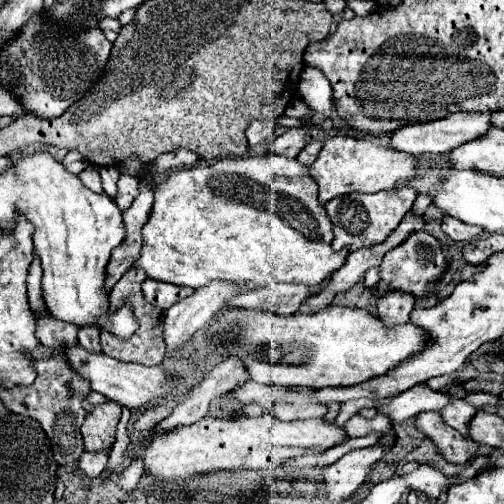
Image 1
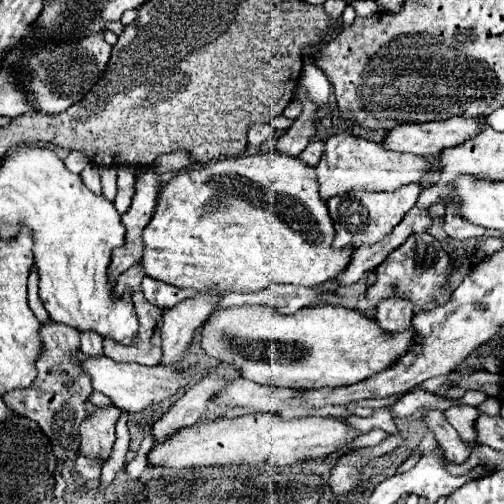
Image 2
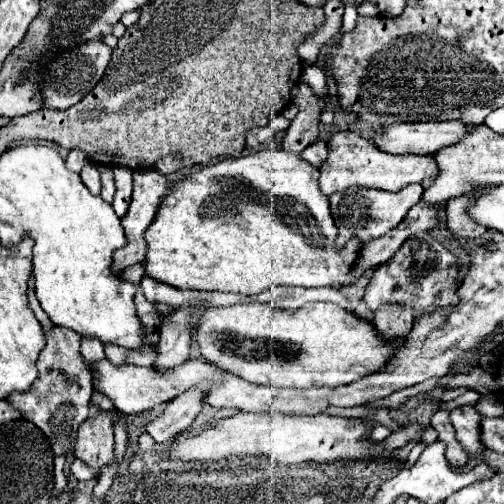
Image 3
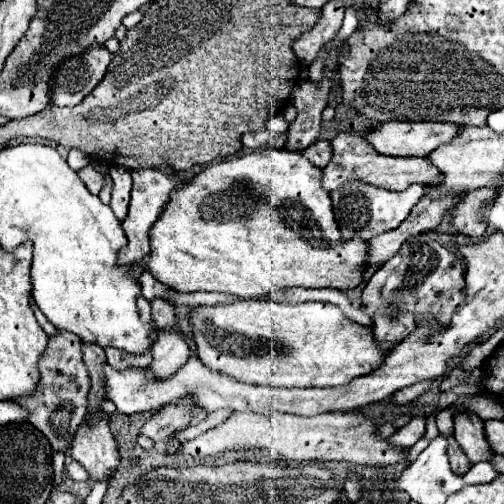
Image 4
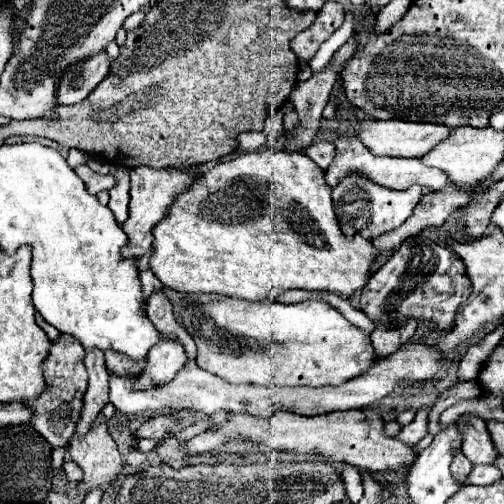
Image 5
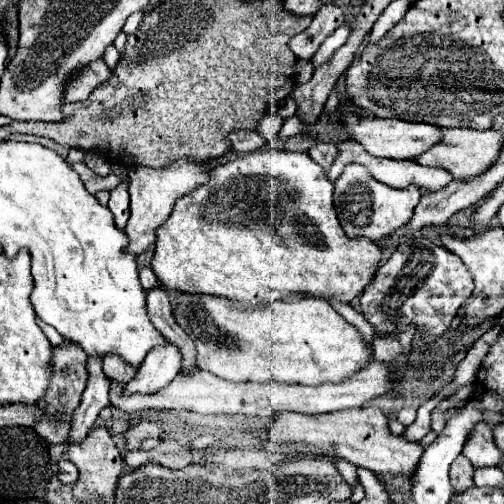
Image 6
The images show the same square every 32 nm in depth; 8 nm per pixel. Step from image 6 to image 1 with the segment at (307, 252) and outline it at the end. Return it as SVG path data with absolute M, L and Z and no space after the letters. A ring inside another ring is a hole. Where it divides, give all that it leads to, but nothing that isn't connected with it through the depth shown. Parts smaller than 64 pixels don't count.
M254 156L254 158L224 158L212 164L202 164L202 166L194 166L194 168L186 168L186 170L174 170L168 174L168 178L160 184L156 184L154 188L154 206L148 218L148 224L144 226L144 244L142 244L142 252L140 258L132 264L132 268L140 268L146 272L148 278L152 280L162 280L162 282L170 282L170 284L178 284L178 286L192 286L192 288L202 288L206 284L210 284L212 280L230 280L236 284L248 284L250 288L260 288L266 286L270 280L276 282L298 282L304 286L312 286L318 284L326 278L332 276L332 272L336 272L336 268L340 268L348 256L348 252L334 252L332 250L332 224L328 224L328 218L324 216L324 208L318 204L316 200L316 184L314 180L308 176L306 166L298 164L296 160L288 160L282 156Z

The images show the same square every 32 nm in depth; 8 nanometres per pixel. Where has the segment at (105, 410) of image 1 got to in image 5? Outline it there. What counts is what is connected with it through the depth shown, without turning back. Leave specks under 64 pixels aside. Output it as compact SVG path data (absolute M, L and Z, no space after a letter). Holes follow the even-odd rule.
M96 422L84 436L74 436L70 440L70 456L84 470L80 492L90 492L94 486L108 490L122 468L118 446L112 440L106 422Z

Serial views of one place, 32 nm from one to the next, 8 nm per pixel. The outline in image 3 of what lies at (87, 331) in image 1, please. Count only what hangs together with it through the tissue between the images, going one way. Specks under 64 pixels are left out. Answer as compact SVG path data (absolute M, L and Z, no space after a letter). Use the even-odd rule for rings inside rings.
M82 338L80 352L82 352L84 360L88 360L88 362L96 362L96 360L104 358L104 346L96 338Z

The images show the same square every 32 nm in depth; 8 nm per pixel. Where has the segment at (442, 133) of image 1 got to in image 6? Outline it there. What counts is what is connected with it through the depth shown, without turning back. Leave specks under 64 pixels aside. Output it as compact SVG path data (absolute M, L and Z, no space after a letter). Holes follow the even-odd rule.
M348 114L344 118L346 130L354 140L358 140L372 156L382 156L382 158L416 158L434 144L440 142L440 126L434 124L424 124L424 122L406 122L398 118L360 118L356 114Z

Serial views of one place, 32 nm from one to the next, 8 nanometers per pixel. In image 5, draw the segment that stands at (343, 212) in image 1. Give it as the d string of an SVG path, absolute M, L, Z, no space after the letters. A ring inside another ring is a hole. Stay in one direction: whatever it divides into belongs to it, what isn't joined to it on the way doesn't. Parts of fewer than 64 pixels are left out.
M350 172L350 174L352 176L344 178L336 186L336 190L332 190L332 200L334 200L334 206L336 206L336 216L338 216L342 232L346 236L360 234L364 238L374 238L374 236L380 236L384 232L390 232L390 230L398 228L412 214L414 206L420 202L422 186L418 186L418 184L410 186L408 190L398 192L398 190L390 190L390 188L372 184L370 180L364 180L362 176L356 176L358 172Z

